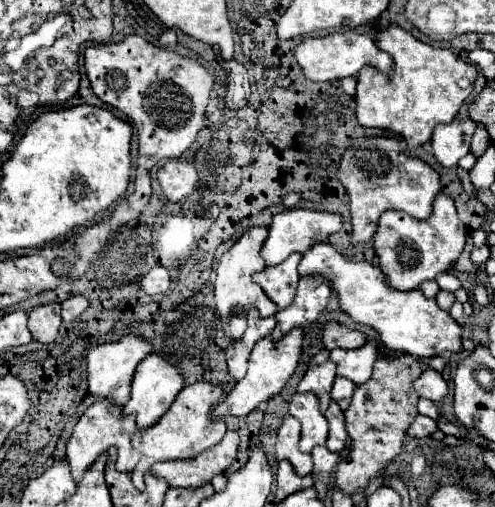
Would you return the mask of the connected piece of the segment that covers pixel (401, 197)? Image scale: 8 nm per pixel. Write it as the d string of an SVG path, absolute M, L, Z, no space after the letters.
M358 139L354 143L366 143L366 147L350 147L342 155L338 181L346 187L350 199L352 217L352 243L370 243L378 229L378 219L386 211L404 211L410 217L424 221L432 215L432 203L442 191L438 173L422 159L414 159L402 153L396 139Z

